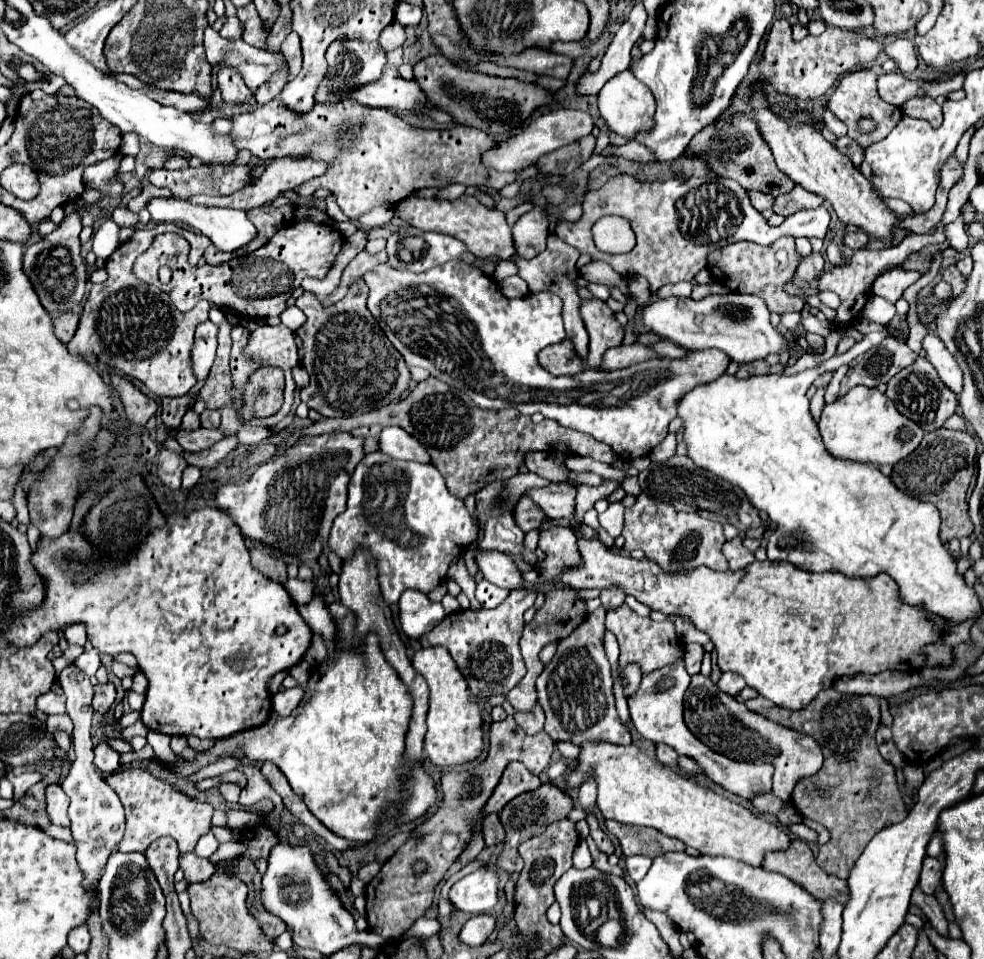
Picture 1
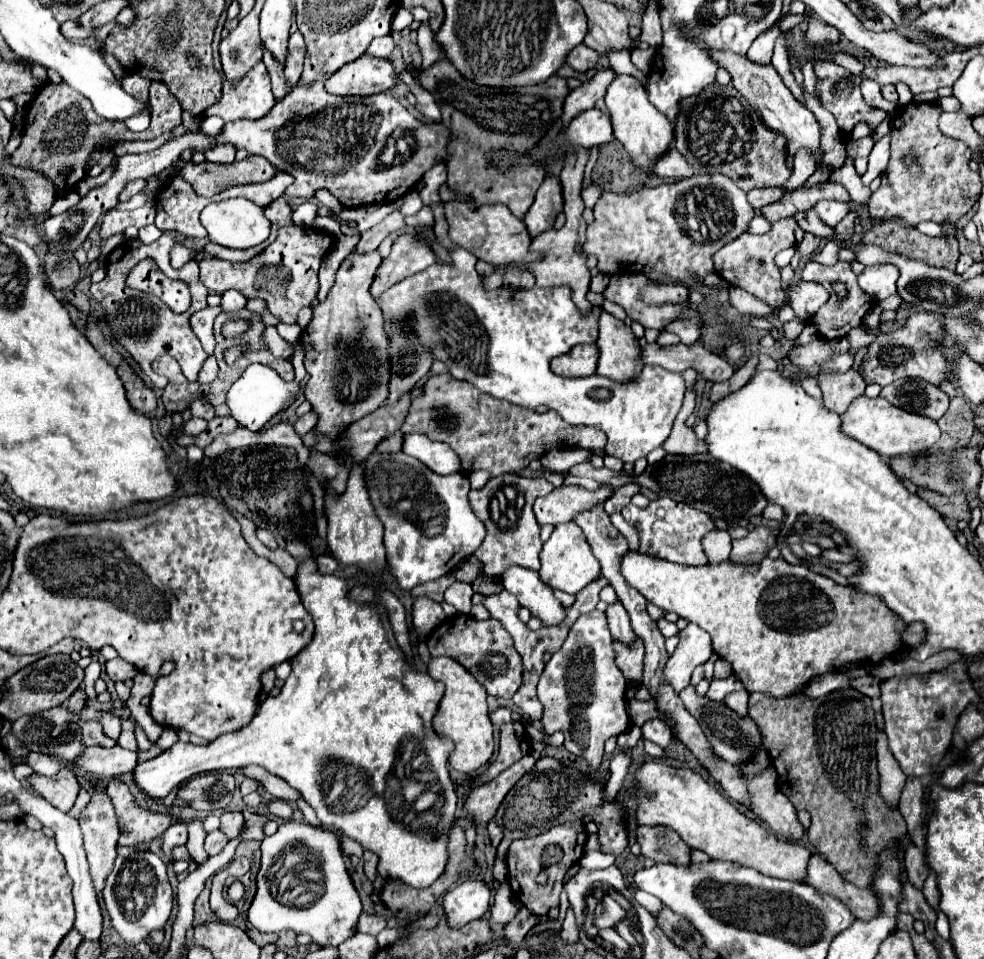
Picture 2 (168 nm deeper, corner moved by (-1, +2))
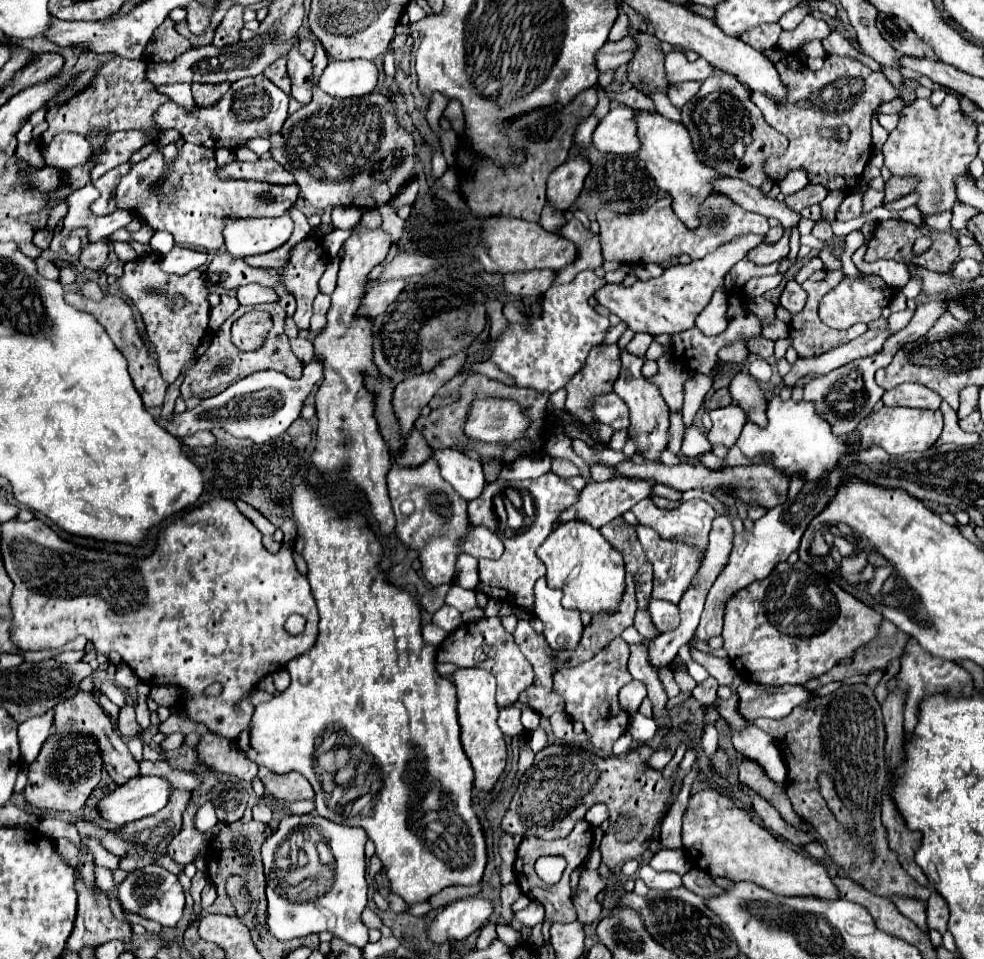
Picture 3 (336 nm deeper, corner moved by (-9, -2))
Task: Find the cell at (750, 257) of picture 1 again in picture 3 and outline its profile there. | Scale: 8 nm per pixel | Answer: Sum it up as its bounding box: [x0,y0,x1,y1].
[746,228,790,266]

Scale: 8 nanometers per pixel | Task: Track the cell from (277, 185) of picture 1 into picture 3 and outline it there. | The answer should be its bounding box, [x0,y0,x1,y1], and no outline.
[116,142,298,250]

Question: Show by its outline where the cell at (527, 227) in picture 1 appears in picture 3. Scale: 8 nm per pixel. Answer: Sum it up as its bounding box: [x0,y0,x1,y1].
[546,156,590,212]

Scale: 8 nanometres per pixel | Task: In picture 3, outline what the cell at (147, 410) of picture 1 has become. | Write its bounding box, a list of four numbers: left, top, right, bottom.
[66,292,168,408]

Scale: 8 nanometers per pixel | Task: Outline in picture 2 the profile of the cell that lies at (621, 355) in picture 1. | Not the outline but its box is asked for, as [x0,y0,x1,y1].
[642,338,734,382]

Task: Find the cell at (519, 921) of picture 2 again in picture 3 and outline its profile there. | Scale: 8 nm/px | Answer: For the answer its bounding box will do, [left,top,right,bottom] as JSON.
[500,880,522,922]

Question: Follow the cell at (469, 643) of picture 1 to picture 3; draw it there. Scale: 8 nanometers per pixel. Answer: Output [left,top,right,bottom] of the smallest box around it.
[438,618,534,708]

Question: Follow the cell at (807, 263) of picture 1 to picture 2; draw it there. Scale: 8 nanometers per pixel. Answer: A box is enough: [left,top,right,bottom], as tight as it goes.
[798,232,820,258]

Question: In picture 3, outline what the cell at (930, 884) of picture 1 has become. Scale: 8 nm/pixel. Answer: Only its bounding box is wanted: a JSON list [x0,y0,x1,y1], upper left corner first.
[926,890,948,934]

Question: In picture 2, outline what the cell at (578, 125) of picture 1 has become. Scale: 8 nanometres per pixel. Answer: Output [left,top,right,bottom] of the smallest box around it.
[556,110,612,148]

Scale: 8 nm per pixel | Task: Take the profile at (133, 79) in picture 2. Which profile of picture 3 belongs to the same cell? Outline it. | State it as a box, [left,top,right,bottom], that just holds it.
[156,84,194,112]

